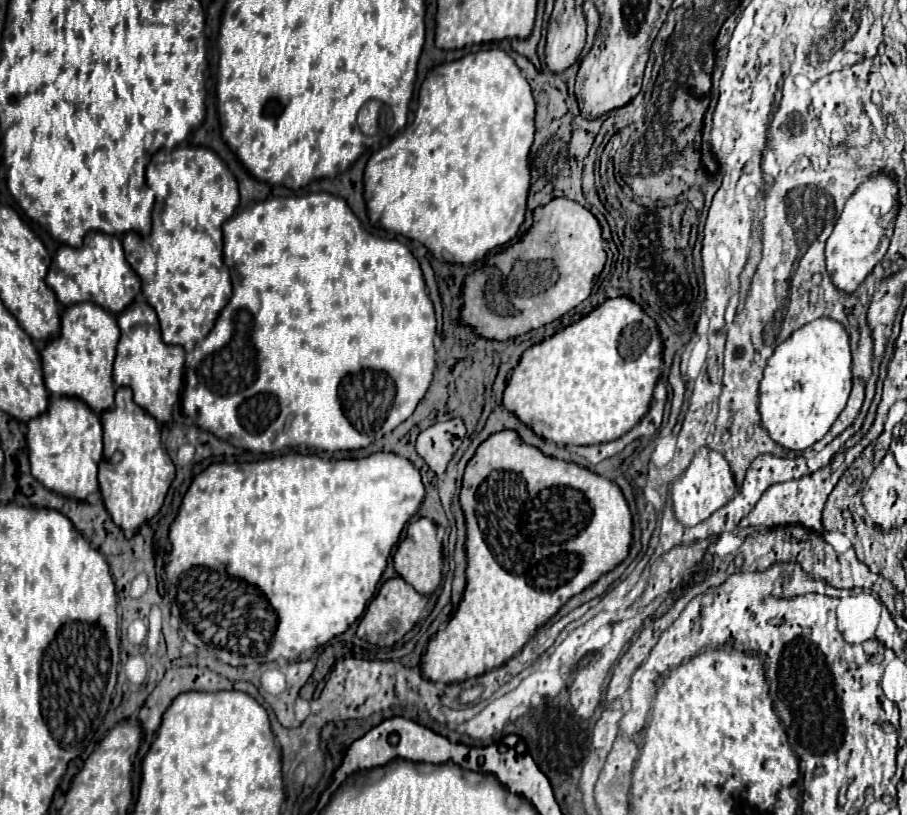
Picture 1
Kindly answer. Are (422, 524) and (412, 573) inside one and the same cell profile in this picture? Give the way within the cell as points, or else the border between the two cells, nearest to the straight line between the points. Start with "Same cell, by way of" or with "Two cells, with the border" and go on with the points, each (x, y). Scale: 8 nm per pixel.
Same cell, by way of (427, 537)

